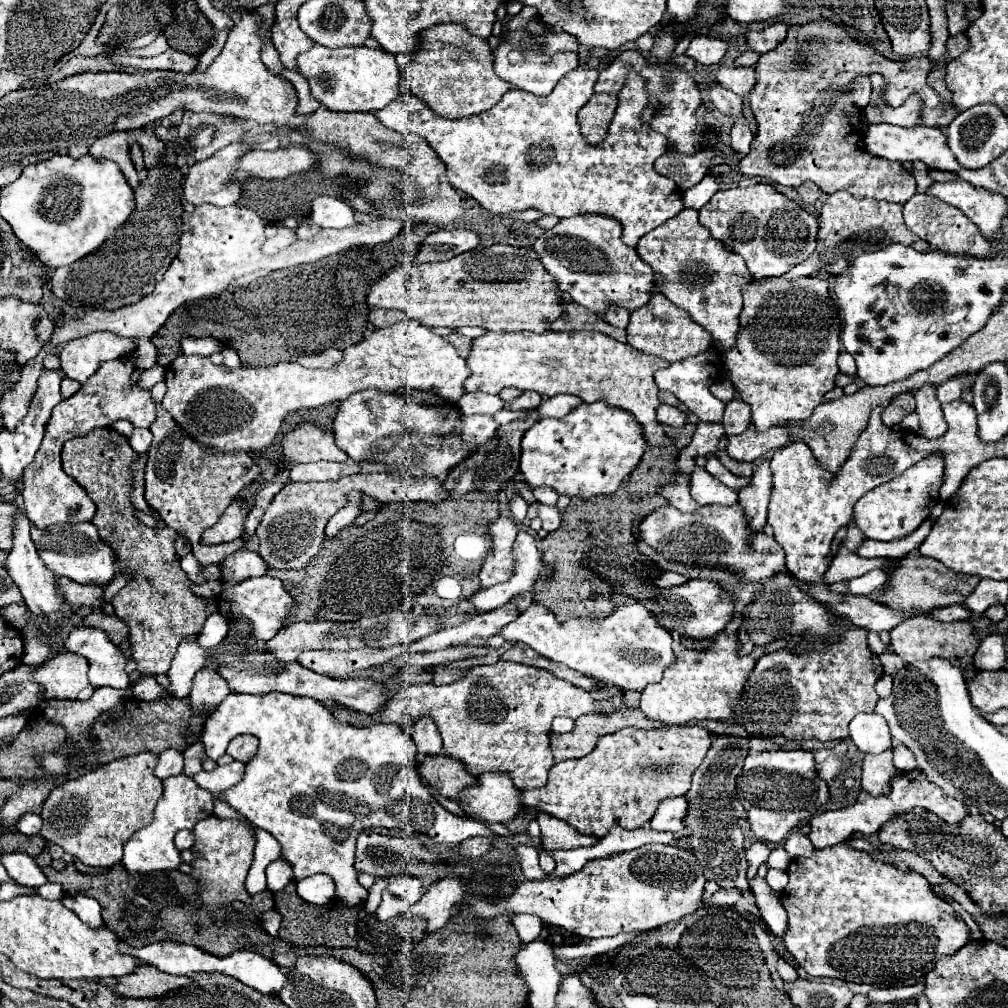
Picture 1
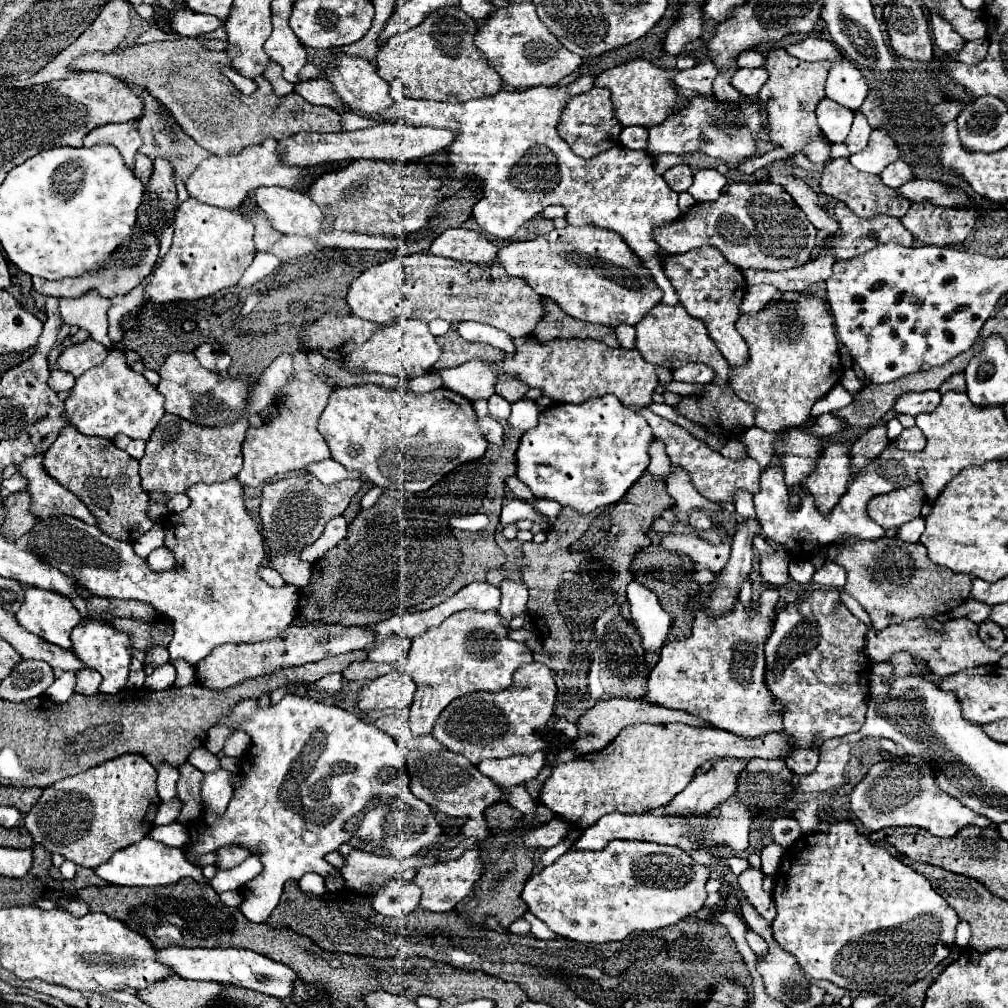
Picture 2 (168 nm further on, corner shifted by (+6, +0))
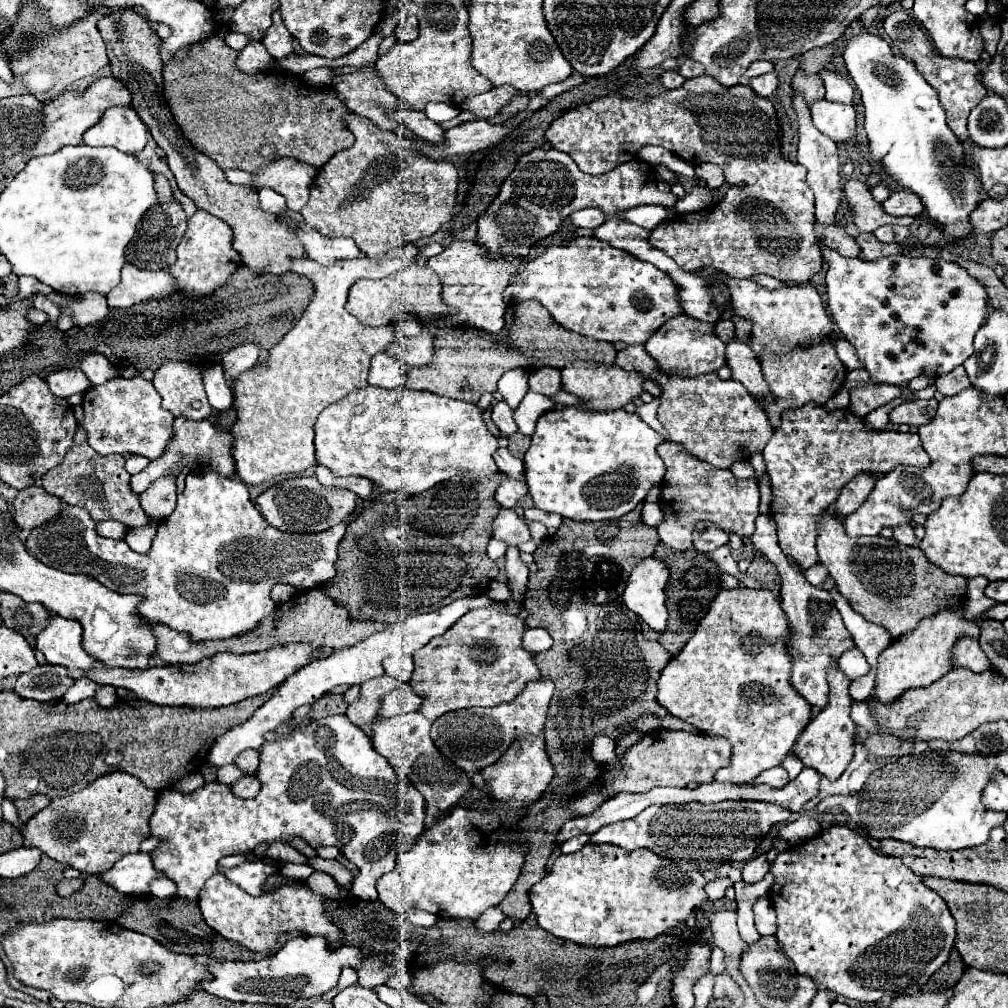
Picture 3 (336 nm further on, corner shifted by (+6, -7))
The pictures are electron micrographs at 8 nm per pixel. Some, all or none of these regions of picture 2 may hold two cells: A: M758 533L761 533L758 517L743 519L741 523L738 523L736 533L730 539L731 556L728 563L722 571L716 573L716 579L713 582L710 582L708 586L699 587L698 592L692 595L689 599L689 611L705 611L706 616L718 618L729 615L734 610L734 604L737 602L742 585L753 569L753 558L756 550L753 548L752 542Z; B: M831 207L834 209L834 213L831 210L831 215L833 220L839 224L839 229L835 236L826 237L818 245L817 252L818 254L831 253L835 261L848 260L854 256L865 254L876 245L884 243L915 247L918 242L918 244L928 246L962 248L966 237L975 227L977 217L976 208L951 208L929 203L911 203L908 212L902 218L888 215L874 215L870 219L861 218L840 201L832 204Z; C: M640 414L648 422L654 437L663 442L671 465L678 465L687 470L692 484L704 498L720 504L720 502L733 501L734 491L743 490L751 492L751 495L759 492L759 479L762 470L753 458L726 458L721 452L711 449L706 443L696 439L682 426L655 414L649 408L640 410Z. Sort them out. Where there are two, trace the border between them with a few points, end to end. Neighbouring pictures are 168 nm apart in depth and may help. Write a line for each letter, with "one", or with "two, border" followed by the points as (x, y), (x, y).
A: one
B: two, border (901, 218), (901, 223), (914, 236), (916, 242)
C: one

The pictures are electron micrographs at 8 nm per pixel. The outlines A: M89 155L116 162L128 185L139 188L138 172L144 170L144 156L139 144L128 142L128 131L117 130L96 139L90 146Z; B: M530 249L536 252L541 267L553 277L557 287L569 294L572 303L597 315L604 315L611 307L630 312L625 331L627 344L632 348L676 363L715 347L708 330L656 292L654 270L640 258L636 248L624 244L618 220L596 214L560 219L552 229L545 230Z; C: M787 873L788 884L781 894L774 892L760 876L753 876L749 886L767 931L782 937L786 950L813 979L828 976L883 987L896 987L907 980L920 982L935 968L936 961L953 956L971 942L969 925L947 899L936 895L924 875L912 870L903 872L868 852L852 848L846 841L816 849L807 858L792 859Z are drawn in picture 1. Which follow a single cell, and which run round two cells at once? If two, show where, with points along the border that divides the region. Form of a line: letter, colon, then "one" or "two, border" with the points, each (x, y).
A: two, border (131, 144), (129, 146), (129, 156), (137, 172)
B: two, border (655, 292), (650, 296), (646, 304), (631, 313)
C: two, border (781, 894), (780, 900), (787, 917), (787, 927), (781, 936)

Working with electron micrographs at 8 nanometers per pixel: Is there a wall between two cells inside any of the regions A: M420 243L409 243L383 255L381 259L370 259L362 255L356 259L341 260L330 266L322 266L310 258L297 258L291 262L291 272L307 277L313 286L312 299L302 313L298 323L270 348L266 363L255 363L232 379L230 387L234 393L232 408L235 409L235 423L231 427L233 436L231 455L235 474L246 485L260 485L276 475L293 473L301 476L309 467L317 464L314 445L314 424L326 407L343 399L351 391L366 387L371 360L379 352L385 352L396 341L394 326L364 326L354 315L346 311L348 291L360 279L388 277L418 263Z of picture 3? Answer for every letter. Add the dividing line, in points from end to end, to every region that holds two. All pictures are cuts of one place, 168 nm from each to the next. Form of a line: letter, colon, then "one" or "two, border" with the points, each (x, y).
A: one

